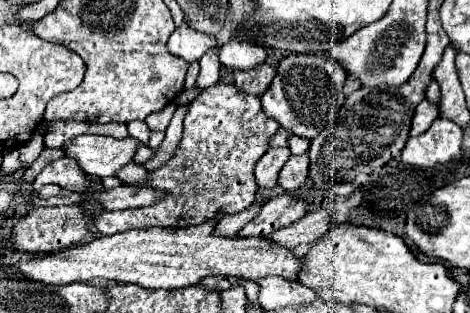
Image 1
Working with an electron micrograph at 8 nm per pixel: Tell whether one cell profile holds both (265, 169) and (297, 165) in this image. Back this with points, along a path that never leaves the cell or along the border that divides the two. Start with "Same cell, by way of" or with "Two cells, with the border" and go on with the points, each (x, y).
Two cells, with the border (277, 184), (279, 173), (282, 171), (284, 164), (286, 164), (288, 158), (290, 158), (291, 155)

